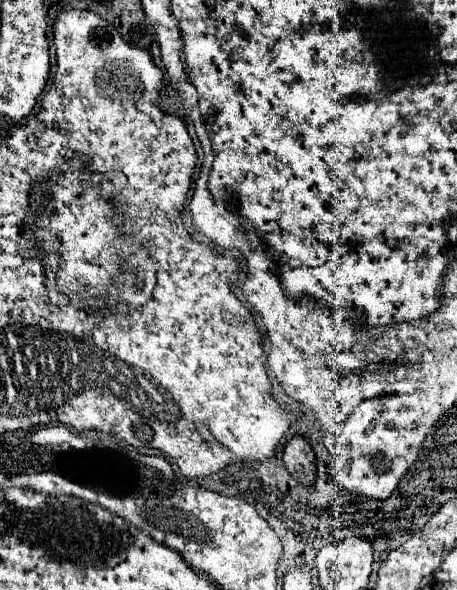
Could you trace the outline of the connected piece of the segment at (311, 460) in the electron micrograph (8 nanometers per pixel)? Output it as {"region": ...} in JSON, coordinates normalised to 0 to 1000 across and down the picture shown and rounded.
{"region":[[[641,737],[641,744],[624,754],[619,785],[628,798],[659,819],[676,822],[689,812],[689,771],[681,754],[663,737]]]}

